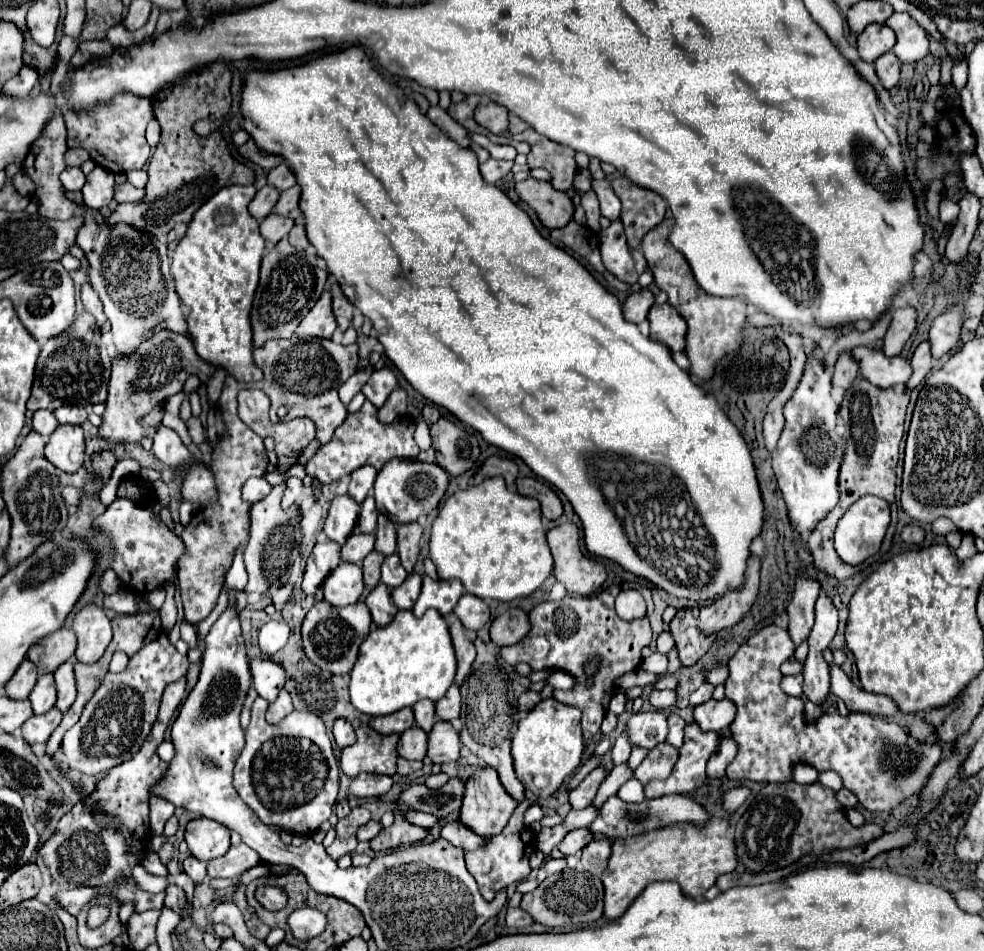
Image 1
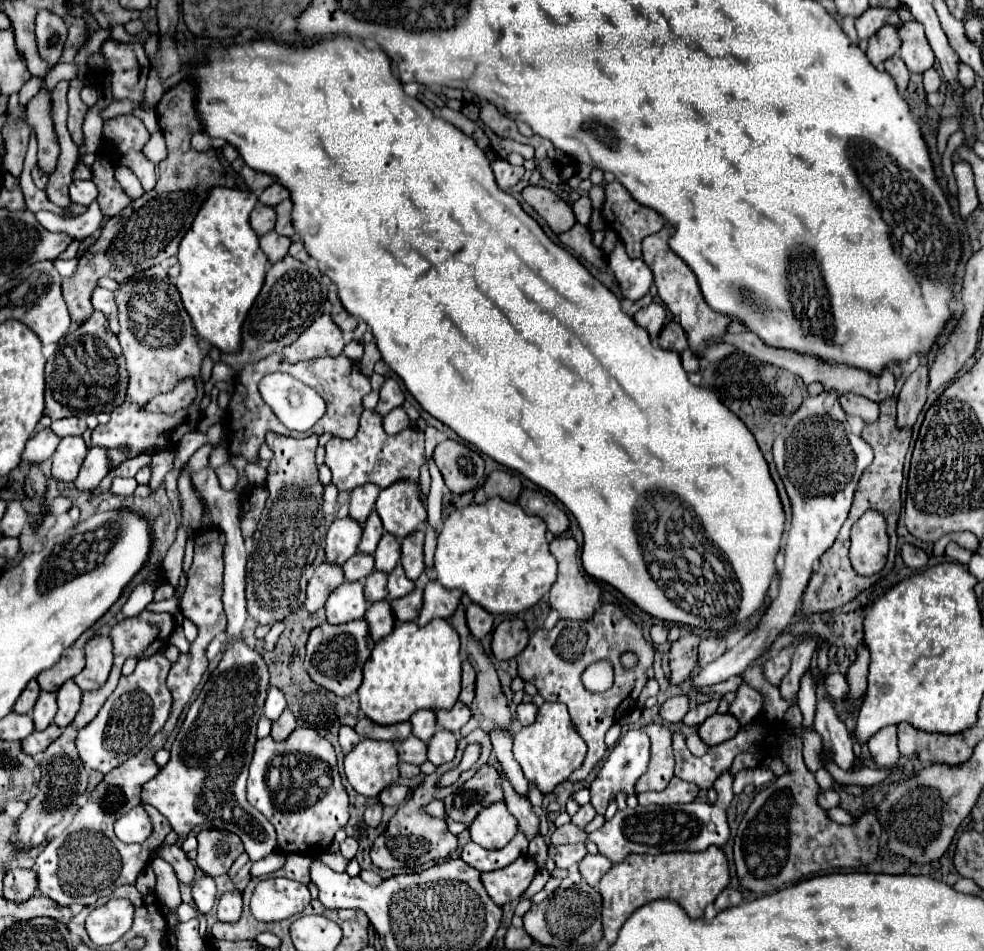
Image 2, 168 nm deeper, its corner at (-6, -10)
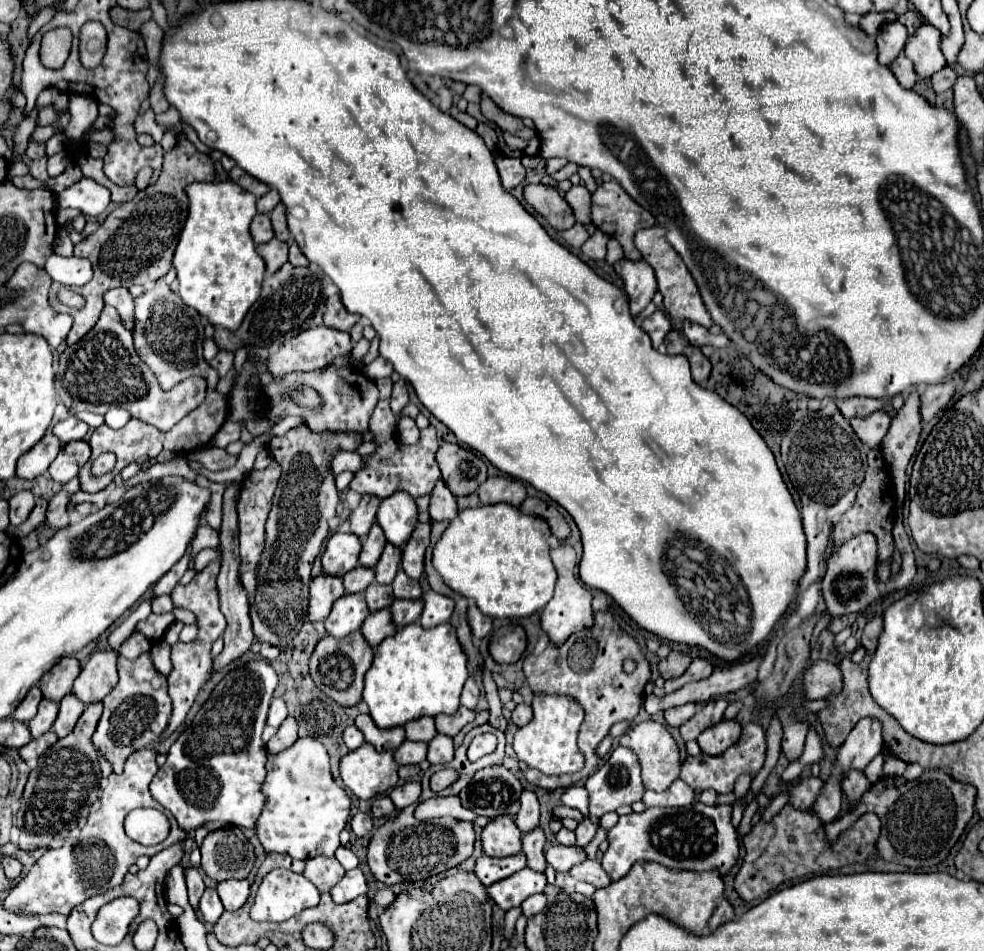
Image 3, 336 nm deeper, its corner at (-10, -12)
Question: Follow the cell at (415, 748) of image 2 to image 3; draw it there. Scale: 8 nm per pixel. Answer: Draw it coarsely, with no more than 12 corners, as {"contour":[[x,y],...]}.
{"contour":[[404,741],[396,749],[398,765],[426,759],[426,743]]}

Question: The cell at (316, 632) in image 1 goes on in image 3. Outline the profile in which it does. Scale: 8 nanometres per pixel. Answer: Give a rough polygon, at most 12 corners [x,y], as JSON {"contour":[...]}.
{"contour":[[360,631],[326,635],[310,677],[338,705],[362,701],[372,649]]}

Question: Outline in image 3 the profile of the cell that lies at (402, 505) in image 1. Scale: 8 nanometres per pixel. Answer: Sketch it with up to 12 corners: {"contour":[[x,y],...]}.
{"contour":[[414,497],[382,499],[376,519],[392,545],[402,547],[418,523]]}

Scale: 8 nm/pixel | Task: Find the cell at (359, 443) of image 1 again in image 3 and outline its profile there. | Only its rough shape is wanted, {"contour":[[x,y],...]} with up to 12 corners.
{"contour":[[377,379],[379,400],[364,457],[350,487],[380,499],[434,489],[438,437],[430,425],[420,441],[396,439],[393,381]]}

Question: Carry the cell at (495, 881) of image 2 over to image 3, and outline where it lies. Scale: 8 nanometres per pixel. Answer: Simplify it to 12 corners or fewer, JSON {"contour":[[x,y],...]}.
{"contour":[[530,867],[490,885],[492,901],[508,911],[542,893],[546,875]]}

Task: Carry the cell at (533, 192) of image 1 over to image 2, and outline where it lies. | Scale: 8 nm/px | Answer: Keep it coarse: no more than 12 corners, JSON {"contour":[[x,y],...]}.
{"contour":[[546,187],[522,197],[556,235],[576,223],[572,207]]}

